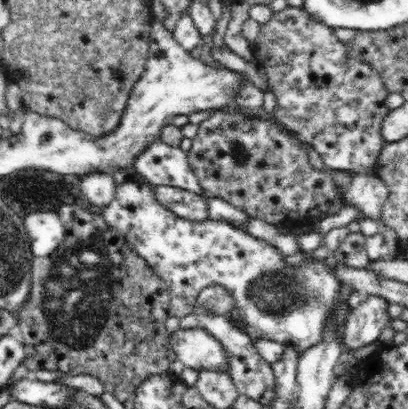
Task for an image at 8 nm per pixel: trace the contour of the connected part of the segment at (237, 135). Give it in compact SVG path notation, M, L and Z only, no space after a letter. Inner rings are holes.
M234 107L222 108L220 110L214 110L210 114L208 120L204 120L204 122L199 124L197 137L193 141L192 148L190 148L187 158L194 175L196 178L199 178L199 186L203 188L204 195L207 195L209 198L214 196L215 198L220 197L226 199L228 203L246 211L251 215L251 218L262 218L262 220L266 220L266 222L270 224L280 224L280 222L286 222L286 220L298 220L298 222L302 222L312 217L316 218L329 214L336 214L345 206L343 202L345 196L342 196L340 189L338 189L338 185L334 183L334 179L331 177L332 172L338 171L332 171L326 168L326 166L322 171L315 170L309 164L309 156L305 146L301 144L299 140L295 140L286 128L285 130L281 130L275 122L259 117L248 117L246 113L242 113Z

